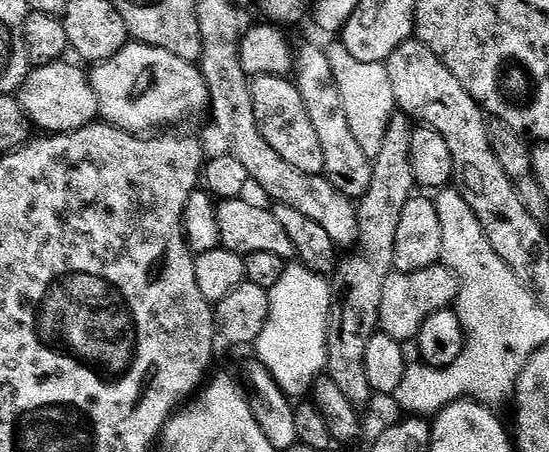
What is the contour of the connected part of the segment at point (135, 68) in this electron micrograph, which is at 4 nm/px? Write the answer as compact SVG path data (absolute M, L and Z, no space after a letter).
M126 42L113 56L96 63L87 75L97 101L98 115L121 130L153 132L166 127L163 125L167 122L177 122L209 106L205 78L194 63L142 42Z

